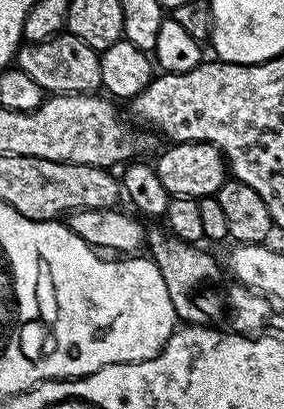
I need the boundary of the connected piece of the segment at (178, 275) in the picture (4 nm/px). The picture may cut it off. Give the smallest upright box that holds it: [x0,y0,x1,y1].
[145,228,225,327]

